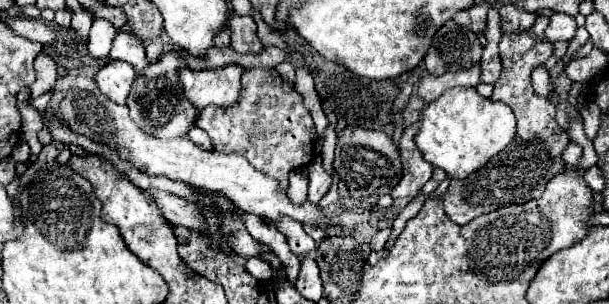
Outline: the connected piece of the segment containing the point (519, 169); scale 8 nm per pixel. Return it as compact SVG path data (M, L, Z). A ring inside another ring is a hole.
M528 32L502 34L502 40L500 40L502 72L498 82L494 84L492 100L500 100L514 110L518 132L510 148L494 156L486 164L486 168L470 174L464 180L450 180L448 190L444 194L444 212L452 222L464 226L476 216L482 216L496 208L540 198L550 178L554 178L564 168L560 154L570 142L570 138L556 124L554 104L536 96L531 81L534 66L544 64L550 56L552 56L552 44L536 42Z

